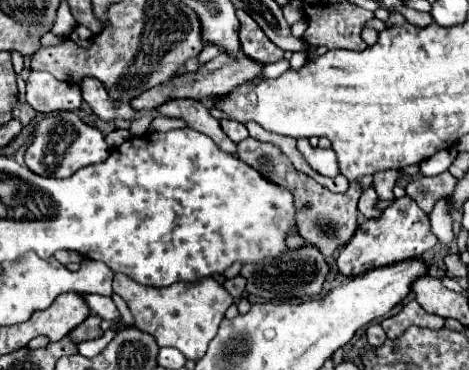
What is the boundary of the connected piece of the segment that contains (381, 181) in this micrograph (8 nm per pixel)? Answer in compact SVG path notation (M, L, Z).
M380 171L374 175L374 183L372 187L376 189L378 193L378 199L386 199L386 201L394 201L394 193L392 193L392 187L396 183L396 179L400 177L398 171Z

